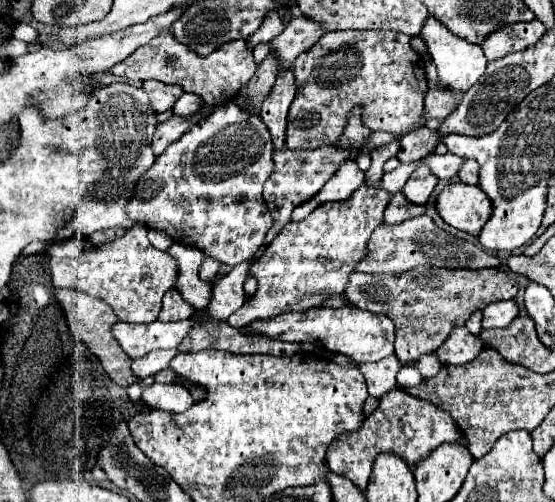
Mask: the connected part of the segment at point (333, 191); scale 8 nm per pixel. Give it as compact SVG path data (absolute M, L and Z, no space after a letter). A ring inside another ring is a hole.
M347 161L345 165L339 167L339 171L329 179L329 183L325 183L325 187L315 197L311 197L307 203L301 203L299 207L295 207L291 219L303 221L321 203L343 201L349 195L353 195L361 185L365 185L365 173L355 165L355 161Z

